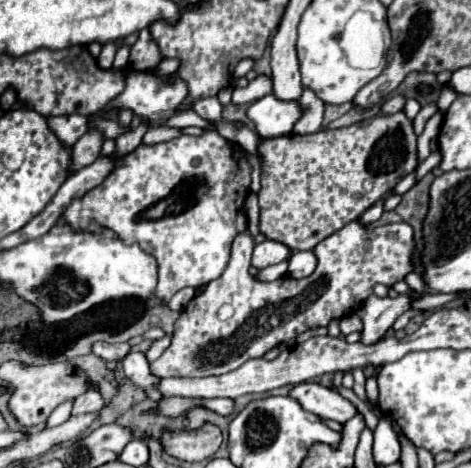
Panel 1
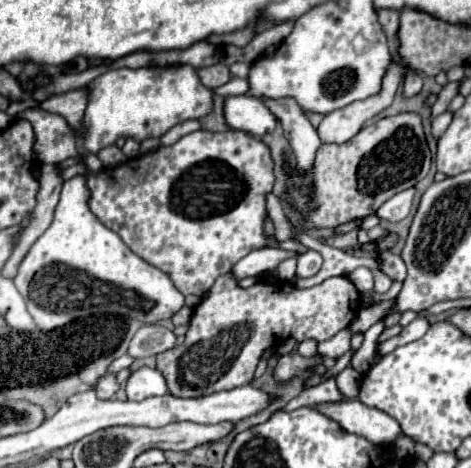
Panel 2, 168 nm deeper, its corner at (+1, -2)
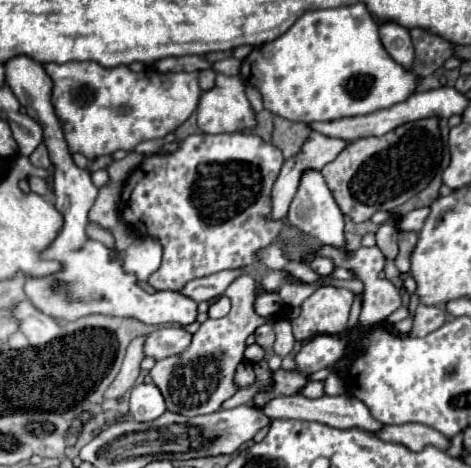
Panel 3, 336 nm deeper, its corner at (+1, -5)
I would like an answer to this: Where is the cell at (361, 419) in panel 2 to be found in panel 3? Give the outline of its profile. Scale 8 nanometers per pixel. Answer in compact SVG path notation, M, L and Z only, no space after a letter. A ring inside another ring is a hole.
M405 423L405 425L385 425L379 433L381 439L385 441L395 441L395 443L403 443L407 445L411 451L421 451L427 445L433 445L441 451L447 451L451 441L441 435L439 431L427 427L427 425L419 425L419 423Z

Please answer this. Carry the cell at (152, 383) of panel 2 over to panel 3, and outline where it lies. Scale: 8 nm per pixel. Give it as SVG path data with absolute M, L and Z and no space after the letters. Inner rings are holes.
M141 383L131 389L129 413L135 421L153 421L167 411L161 391L153 383Z

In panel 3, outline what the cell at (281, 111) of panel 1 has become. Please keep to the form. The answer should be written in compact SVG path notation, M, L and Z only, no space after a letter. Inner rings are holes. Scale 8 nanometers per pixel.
M217 73L215 85L201 93L197 105L197 125L203 133L235 133L247 127L255 127L255 113L245 97L245 83L239 75Z

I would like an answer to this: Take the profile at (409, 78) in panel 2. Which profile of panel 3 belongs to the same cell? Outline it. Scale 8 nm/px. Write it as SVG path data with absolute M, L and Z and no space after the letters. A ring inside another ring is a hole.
M383 23L379 27L381 43L387 49L387 53L403 67L411 69L413 63L413 43L409 37L409 29L397 25L397 23Z

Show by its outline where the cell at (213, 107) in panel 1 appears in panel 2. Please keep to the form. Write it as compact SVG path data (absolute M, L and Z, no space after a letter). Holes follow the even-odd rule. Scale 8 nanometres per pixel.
M193 66L169 68L113 68L91 84L89 104L83 118L85 148L97 154L101 148L115 144L119 136L145 140L161 138L175 124L189 118L203 118L213 110L213 92L199 82Z

